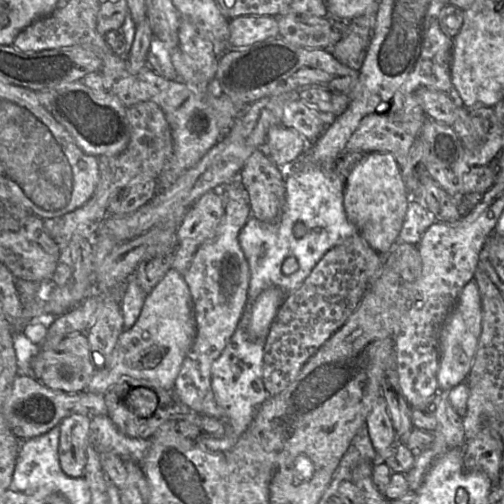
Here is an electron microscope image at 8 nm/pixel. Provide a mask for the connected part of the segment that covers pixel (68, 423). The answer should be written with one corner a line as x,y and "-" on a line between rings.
75,413
60,423
59,460
62,470
70,477
84,476
87,449
91,445
91,418

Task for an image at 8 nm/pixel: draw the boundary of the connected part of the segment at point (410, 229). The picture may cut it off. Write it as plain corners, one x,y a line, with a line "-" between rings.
409,198
397,243
418,245
424,232
435,222
434,215
420,202

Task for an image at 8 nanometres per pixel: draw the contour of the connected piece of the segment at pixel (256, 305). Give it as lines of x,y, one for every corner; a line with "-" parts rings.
279,287
268,288
257,297
252,306
249,323
249,334
253,340
266,341
284,299
285,294

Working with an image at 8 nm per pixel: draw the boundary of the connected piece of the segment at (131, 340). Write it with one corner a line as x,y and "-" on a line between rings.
171,269
146,296
136,323
124,329
113,349
108,366
96,369
86,391
104,392
122,377
150,381
154,386
172,390
183,360
196,336
194,304
183,274

